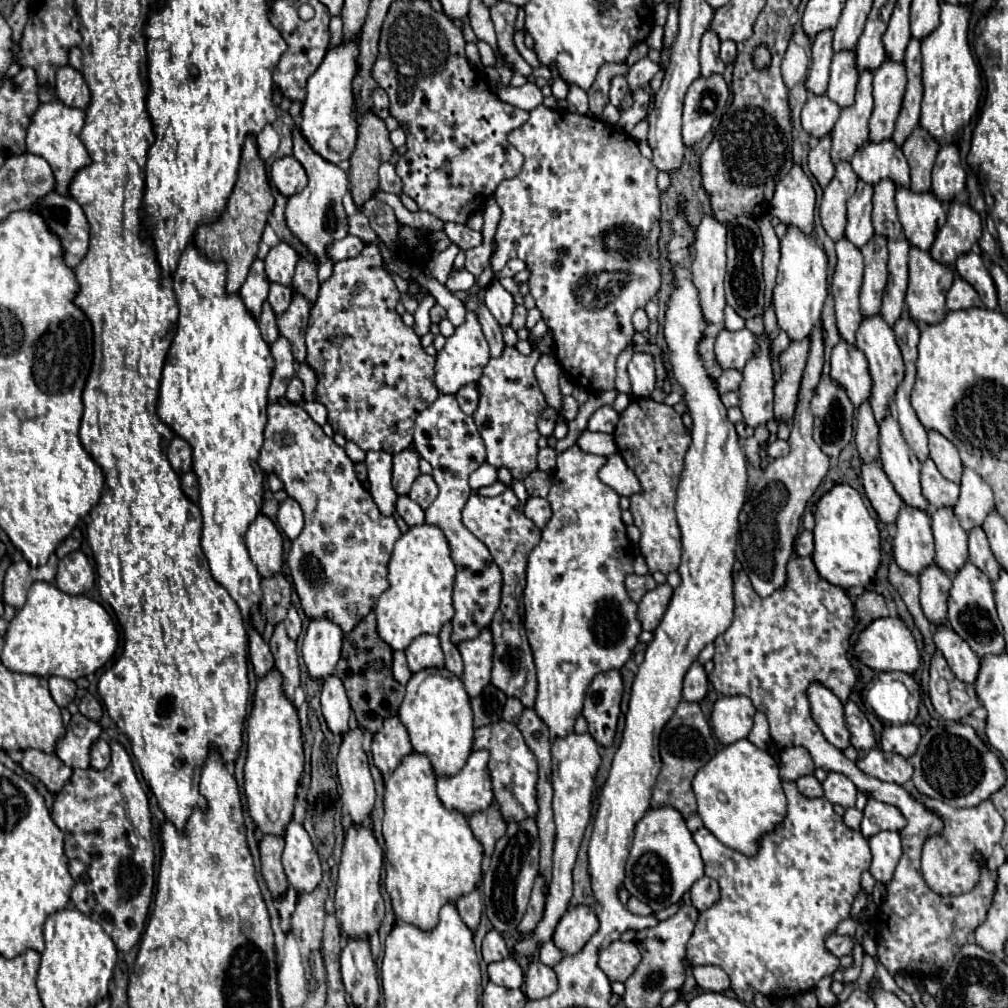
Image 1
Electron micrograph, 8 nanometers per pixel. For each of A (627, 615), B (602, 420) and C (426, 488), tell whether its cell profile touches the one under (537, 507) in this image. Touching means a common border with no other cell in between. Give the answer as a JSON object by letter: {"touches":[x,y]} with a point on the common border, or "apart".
{"A":{"touches":[551,511]},"B":"apart","C":"apart"}

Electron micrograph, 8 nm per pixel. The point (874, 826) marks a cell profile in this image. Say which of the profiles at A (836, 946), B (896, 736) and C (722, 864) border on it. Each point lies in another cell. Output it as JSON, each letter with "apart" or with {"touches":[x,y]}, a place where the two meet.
{"A":"apart","B":"apart","C":{"touches":[862,835]}}

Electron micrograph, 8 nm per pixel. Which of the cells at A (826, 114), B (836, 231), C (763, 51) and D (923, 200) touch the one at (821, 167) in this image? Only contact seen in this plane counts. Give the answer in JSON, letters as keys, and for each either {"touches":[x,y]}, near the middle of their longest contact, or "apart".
{"A":{"touches":[822,136]},"B":{"touches":[832,178]},"C":"apart","D":"apart"}

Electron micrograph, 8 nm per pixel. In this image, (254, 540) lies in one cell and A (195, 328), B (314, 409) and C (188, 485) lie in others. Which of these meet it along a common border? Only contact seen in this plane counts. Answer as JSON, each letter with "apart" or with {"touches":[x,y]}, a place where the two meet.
{"A":{"touches":[248,549]},"B":"apart","C":"apart"}

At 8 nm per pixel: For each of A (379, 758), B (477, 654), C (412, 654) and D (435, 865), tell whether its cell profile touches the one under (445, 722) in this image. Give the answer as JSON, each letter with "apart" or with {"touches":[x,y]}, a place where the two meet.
{"A":{"touches":[406,732]},"B":{"touches":[464,688]},"C":{"touches":[427,668]},"D":{"touches":[428,760]}}

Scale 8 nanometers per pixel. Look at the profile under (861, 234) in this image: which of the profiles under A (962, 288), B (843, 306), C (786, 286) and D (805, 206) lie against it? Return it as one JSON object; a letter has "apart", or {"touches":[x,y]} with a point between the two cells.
{"A":"apart","B":{"touches":[852,243]},"C":"apart","D":"apart"}

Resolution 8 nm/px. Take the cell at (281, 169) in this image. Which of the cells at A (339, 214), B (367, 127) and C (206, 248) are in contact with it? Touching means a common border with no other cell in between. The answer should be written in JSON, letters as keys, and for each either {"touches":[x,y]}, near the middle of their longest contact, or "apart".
{"A":{"touches":[305,173]},"B":"apart","C":{"touches":[269,177]}}

